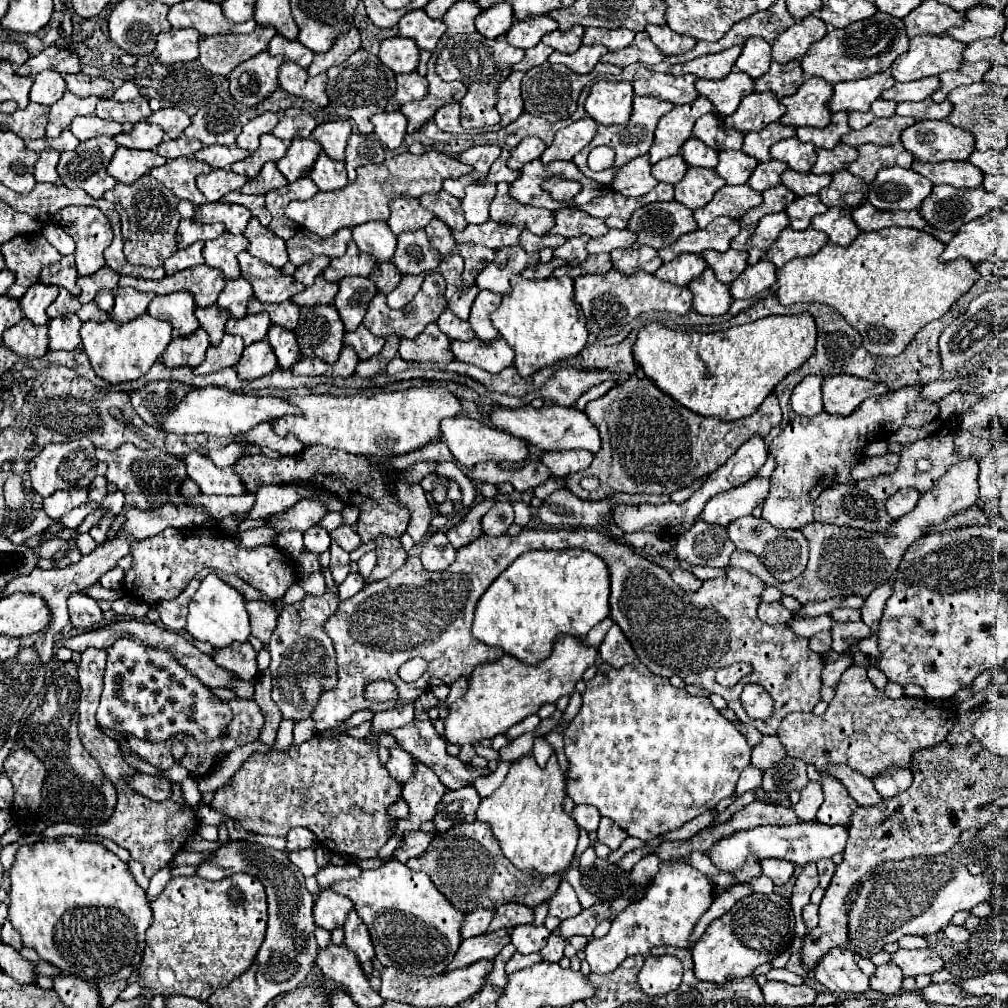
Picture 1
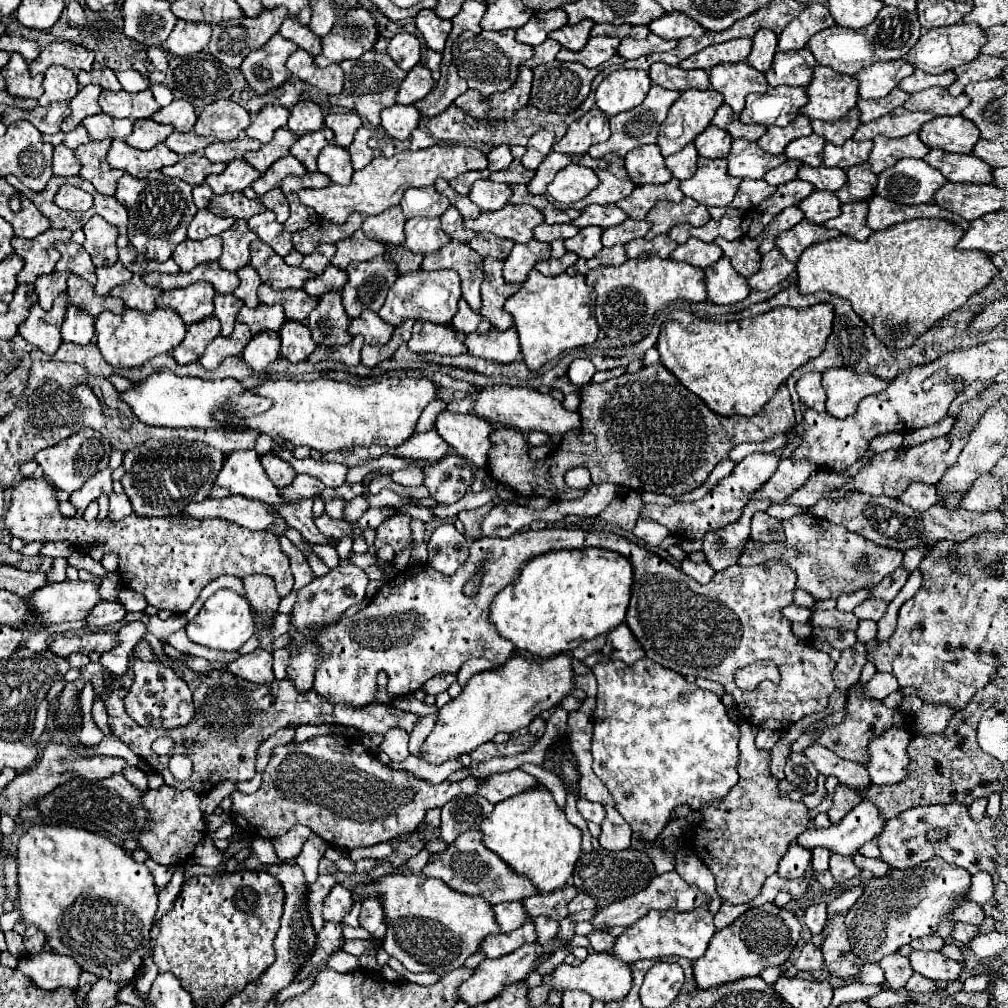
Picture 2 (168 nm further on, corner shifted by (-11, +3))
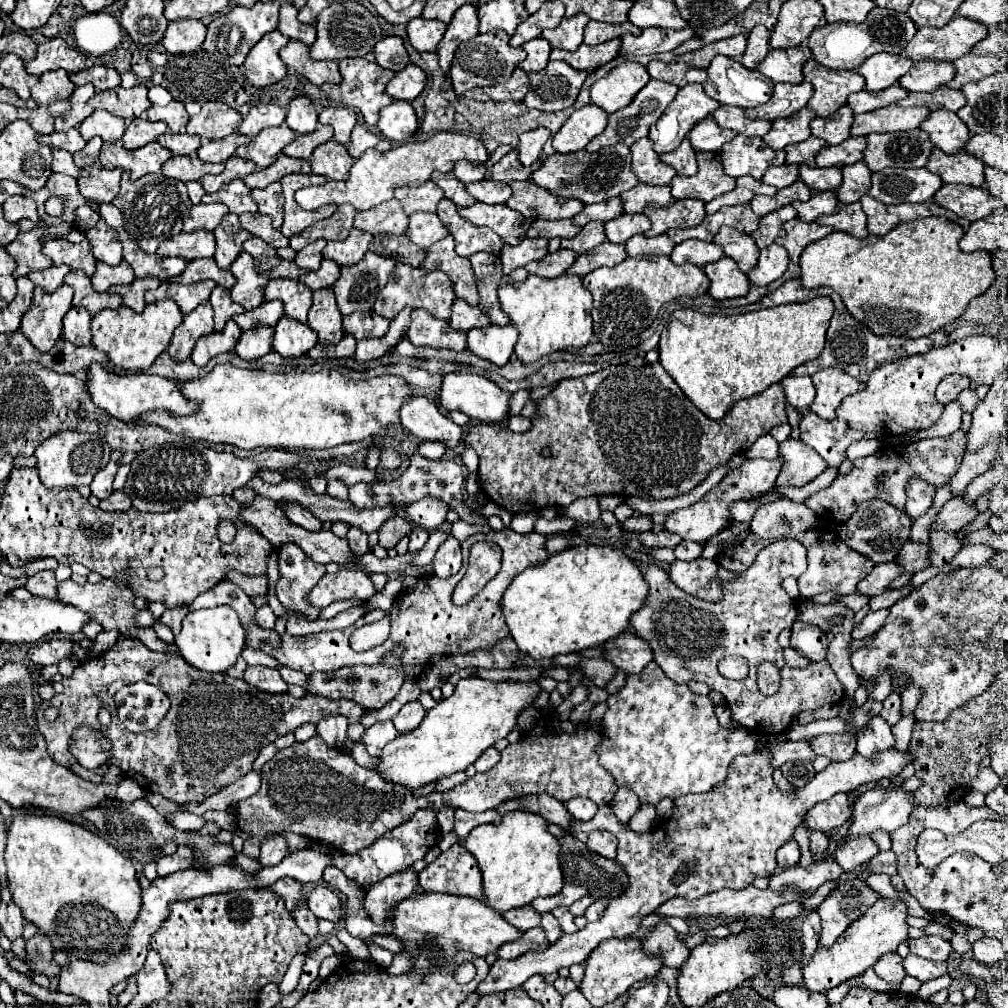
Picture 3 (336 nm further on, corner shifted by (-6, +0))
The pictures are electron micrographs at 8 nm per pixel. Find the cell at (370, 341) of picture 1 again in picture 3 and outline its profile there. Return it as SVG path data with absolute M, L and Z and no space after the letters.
M355 311L343 317L343 331L353 335L357 341L367 337L383 337L387 329L389 329L389 321L375 315L373 311L365 311L365 313Z

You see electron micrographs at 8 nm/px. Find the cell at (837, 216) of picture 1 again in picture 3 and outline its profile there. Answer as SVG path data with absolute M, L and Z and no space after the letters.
M851 203L851 205L839 205L839 211L833 215L819 215L815 219L819 225L831 225L837 231L845 231L849 235L855 235L859 239L867 237L867 221L865 213L861 209L861 203Z

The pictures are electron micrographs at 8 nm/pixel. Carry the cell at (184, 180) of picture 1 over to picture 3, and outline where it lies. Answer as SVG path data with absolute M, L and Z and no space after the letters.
M187 155L187 157L171 157L165 165L163 165L163 175L179 179L179 181L193 181L193 179L201 179L207 173L223 173L225 165L223 163L205 163L201 161L197 155Z

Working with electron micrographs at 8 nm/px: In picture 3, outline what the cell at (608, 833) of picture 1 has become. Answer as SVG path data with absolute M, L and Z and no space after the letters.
M591 831L589 839L587 839L587 847L589 847L589 851L595 851L597 855L615 859L617 839L615 839L615 835L611 835L607 831Z

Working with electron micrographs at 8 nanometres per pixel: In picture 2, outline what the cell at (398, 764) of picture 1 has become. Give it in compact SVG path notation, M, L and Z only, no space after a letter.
M390 730L384 736L384 742L380 744L380 750L390 756L392 762L404 762L410 752L408 752L408 734L404 730Z

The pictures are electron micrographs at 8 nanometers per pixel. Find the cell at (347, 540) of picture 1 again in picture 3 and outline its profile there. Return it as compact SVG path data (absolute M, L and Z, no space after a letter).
M279 503L279 507L283 509L283 513L287 515L287 519L295 525L301 525L307 531L319 531L321 529L321 521L317 517L313 517L305 507L299 507L297 503Z

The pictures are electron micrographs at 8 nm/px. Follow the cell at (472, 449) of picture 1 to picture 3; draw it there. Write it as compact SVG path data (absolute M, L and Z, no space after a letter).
M413 395L401 407L401 425L423 441L439 441L449 449L463 443L463 427L443 417L437 405L427 395Z

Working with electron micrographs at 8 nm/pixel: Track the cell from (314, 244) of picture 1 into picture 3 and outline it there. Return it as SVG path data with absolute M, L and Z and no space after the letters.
M339 205L337 211L323 221L317 221L315 225L307 227L301 231L301 235L291 235L291 247L295 251L303 249L305 245L317 241L317 239L327 239L327 241L343 241L347 239L349 231L353 229L353 219L357 211L351 205Z

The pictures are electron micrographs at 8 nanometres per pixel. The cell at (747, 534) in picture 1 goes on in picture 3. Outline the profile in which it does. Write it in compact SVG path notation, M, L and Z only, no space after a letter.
M779 499L757 507L751 521L751 531L759 537L781 539L787 535L797 535L809 529L816 529L822 520L805 503L795 503L789 499Z

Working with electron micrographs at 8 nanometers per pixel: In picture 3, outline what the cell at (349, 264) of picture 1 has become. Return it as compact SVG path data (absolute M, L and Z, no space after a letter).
M353 229L349 231L349 237L345 241L327 241L323 249L323 257L335 261L337 265L353 265L359 263L369 247L371 233Z

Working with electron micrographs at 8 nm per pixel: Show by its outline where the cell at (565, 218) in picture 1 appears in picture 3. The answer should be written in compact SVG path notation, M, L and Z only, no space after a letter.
M615 197L615 199L609 199L609 201L597 203L597 205L585 205L583 211L573 217L573 223L583 227L589 221L609 221L615 215L621 215L621 213L623 213L621 197Z

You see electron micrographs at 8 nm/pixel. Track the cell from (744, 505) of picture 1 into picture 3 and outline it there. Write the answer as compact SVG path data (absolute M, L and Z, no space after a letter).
M787 439L779 445L779 453L785 457L785 467L777 477L777 487L803 487L827 469L827 463L821 459L821 455L803 441Z

